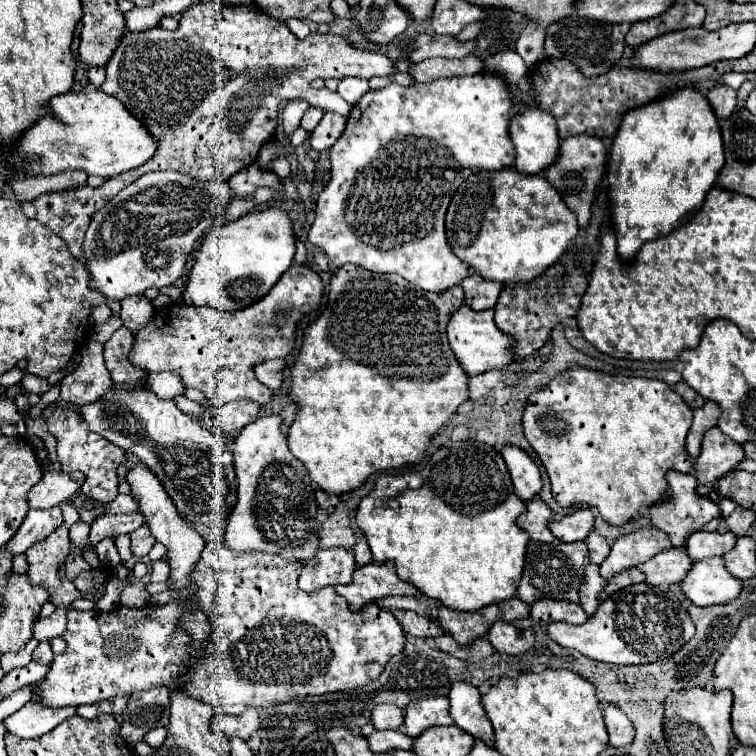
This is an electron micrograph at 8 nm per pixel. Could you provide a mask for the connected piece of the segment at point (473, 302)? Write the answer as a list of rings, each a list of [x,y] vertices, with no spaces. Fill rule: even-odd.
[[[478,275],[466,277],[460,285],[464,289],[464,305],[468,305],[472,311],[492,309],[504,287],[504,285],[494,285],[494,281],[486,281]]]

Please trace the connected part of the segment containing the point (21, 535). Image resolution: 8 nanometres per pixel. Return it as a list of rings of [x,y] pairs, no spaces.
[[[60,507],[54,509],[44,509],[44,511],[28,511],[24,523],[20,525],[18,533],[8,541],[6,551],[16,557],[26,553],[32,545],[40,543],[42,539],[46,539],[52,531],[56,531],[62,525],[62,511]]]

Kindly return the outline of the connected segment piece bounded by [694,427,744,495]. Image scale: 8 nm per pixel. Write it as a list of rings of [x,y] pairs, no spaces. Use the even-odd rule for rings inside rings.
[[[718,427],[706,431],[702,441],[702,451],[694,461],[694,473],[698,477],[696,491],[700,495],[708,495],[718,477],[732,471],[744,459],[742,445],[730,441]]]

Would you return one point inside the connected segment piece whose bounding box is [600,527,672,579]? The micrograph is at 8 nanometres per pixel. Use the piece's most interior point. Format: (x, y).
(628, 550)

